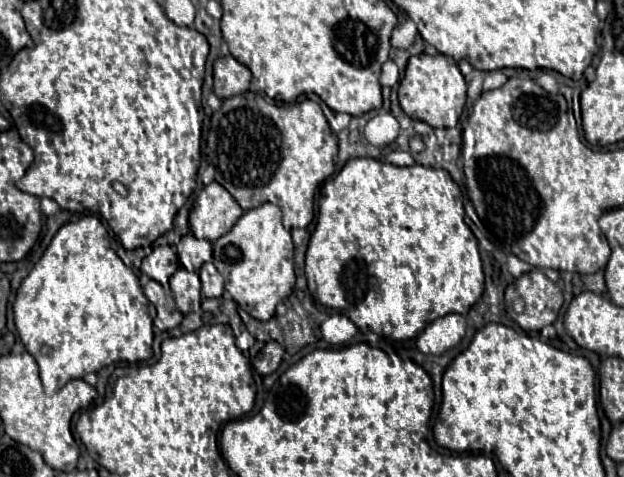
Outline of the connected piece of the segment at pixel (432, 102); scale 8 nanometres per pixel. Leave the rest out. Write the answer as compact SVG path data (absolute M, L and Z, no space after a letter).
M441 53L437 55L413 55L409 57L405 77L399 83L401 109L411 117L429 123L431 127L455 127L465 105L467 83L457 63Z

